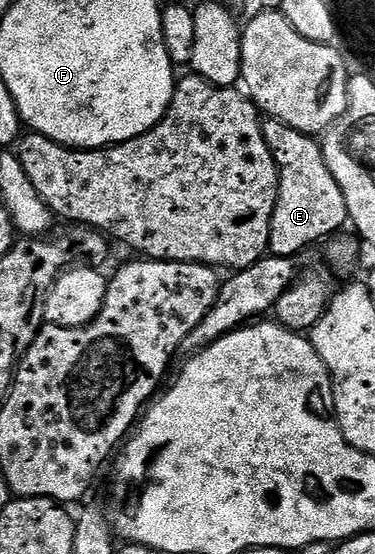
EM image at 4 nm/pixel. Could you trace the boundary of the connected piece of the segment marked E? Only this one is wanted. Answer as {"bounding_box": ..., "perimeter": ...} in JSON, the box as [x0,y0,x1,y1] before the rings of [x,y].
{"bounding_box":[262,117,348,259],"perimeter":[[[269,117],[262,119],[262,132],[264,141],[278,166],[278,200],[270,222],[268,251],[271,256],[279,259],[298,257],[305,247],[310,247],[313,243],[318,242],[321,244],[323,241],[337,236],[345,228],[342,226],[347,226],[348,216],[344,193],[340,193],[340,185],[336,185],[336,177],[332,177],[332,173],[324,161],[321,142],[315,136],[300,133],[300,129],[292,129],[292,125],[284,125],[284,121],[276,121]]]}

